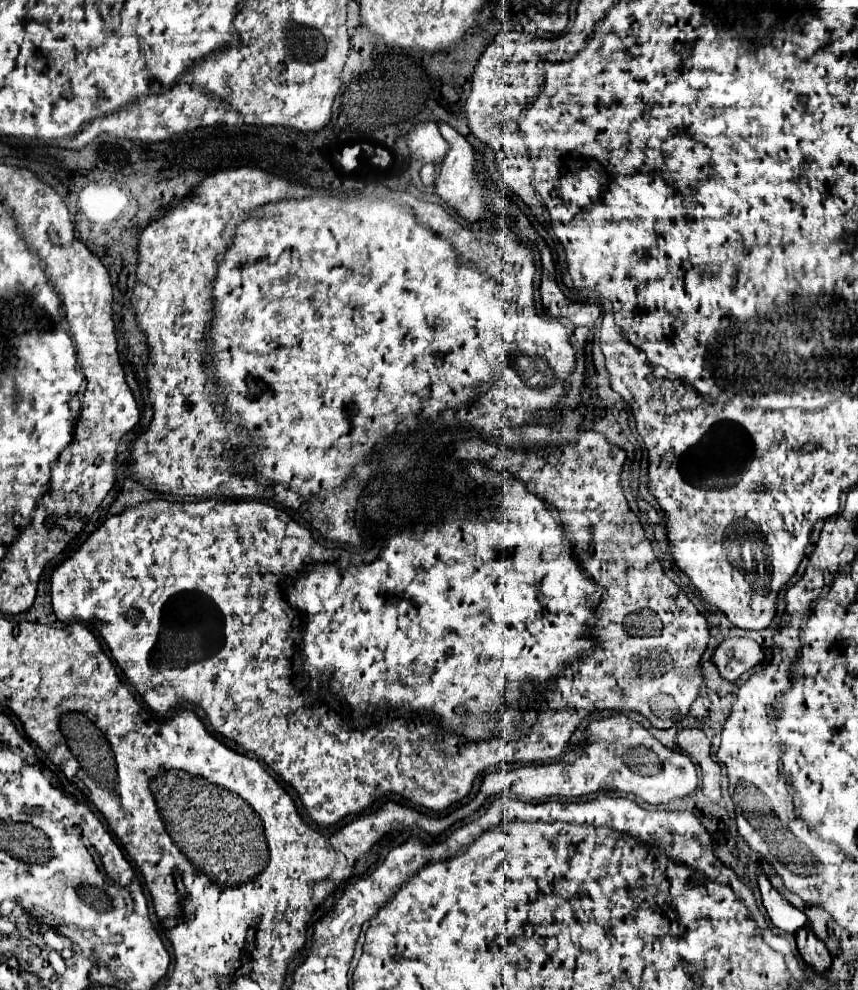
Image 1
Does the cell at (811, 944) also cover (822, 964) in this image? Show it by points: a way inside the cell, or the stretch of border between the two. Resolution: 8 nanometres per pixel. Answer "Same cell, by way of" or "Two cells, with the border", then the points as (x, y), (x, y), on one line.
Same cell, by way of (815, 958)

